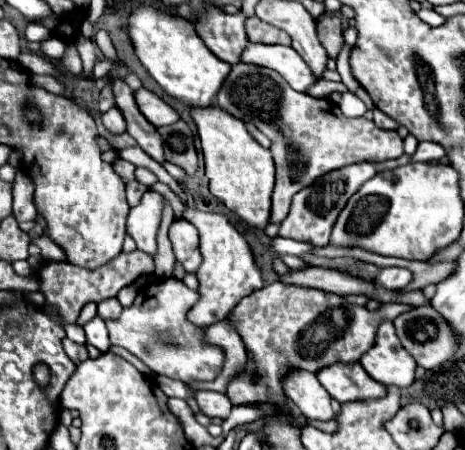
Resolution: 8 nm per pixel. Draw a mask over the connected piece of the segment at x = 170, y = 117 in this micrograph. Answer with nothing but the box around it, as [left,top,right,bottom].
[133,88,179,128]

